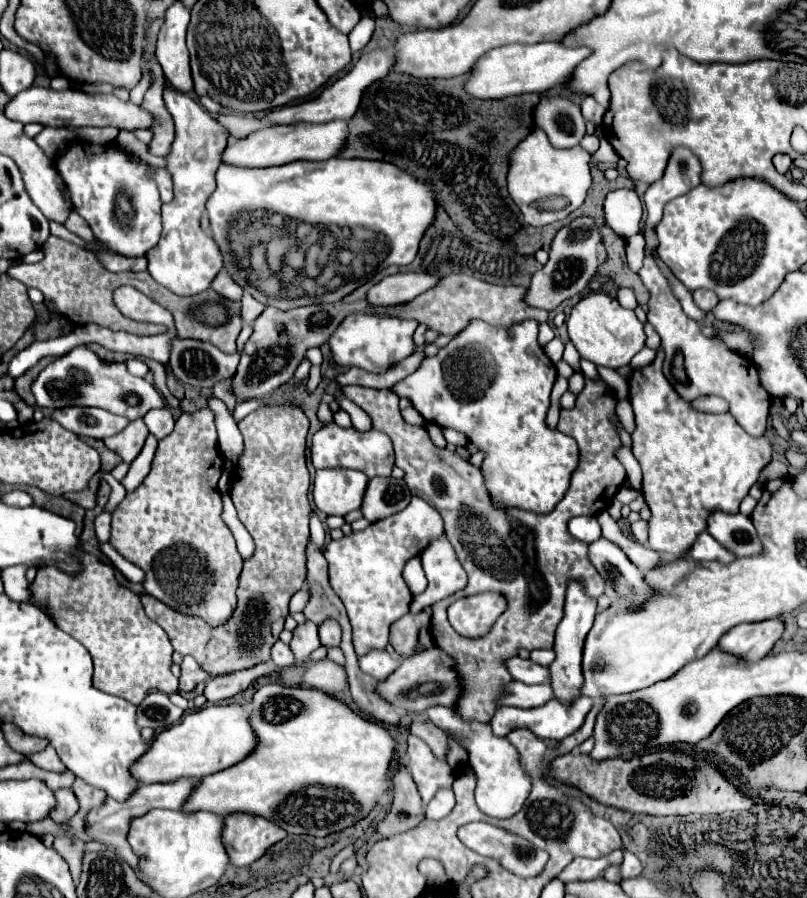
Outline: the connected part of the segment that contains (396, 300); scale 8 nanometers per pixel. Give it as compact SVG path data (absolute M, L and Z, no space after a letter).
M424 271L396 273L372 285L372 289L366 293L366 299L372 305L402 305L402 303L412 301L412 297L418 297L420 293L428 291L436 283L438 279Z

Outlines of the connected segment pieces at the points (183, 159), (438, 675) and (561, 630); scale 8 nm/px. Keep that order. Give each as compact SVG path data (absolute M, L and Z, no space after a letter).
M170 85L164 91L164 101L176 123L176 137L166 159L166 169L174 181L174 199L162 205L162 239L148 251L150 275L176 295L196 295L210 287L222 269L222 255L212 237L200 229L200 215L208 197L214 191L214 173L220 167L220 155L230 137L228 129L220 125L194 99L178 93Z
M438 647L424 649L414 653L412 657L402 659L400 667L392 673L392 677L386 677L384 681L378 681L376 689L380 689L380 697L384 697L392 707L402 709L406 713L424 713L432 705L446 705L454 707L460 687L458 687L458 675L452 669L452 659Z
M568 581L566 603L564 603L564 617L562 617L558 629L556 629L556 641L554 641L556 659L550 665L552 689L554 689L554 695L562 703L568 703L570 699L580 695L580 685L582 685L582 669L580 669L582 645L584 645L584 639L586 639L588 631L594 625L594 617L596 617L596 599L592 599L592 597L588 597L584 593L584 585L580 585L580 581Z

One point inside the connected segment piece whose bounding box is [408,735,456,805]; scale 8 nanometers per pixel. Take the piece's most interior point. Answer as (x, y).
(429, 775)

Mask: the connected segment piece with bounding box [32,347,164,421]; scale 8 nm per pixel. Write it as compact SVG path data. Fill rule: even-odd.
M76 347L70 353L56 357L46 371L56 371L46 377L46 383L32 383L32 393L36 397L38 407L42 409L60 409L60 407L100 407L116 415L124 415L128 419L140 419L150 409L164 407L162 395L142 377L134 377L126 371L124 363L112 363L110 367L102 365L98 355L88 347Z

